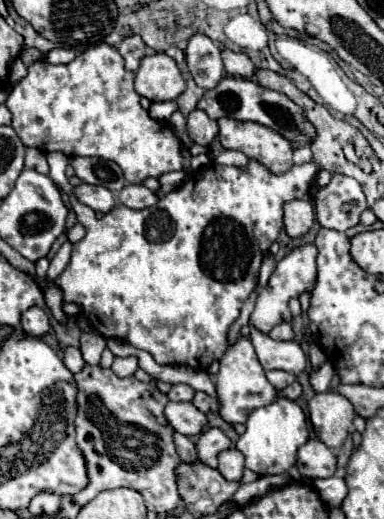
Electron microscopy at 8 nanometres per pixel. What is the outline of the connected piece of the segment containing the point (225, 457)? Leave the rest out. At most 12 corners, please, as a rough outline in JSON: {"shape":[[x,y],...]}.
{"shape":[[234,447],[220,453],[218,471],[226,481],[240,481],[244,455]]}

